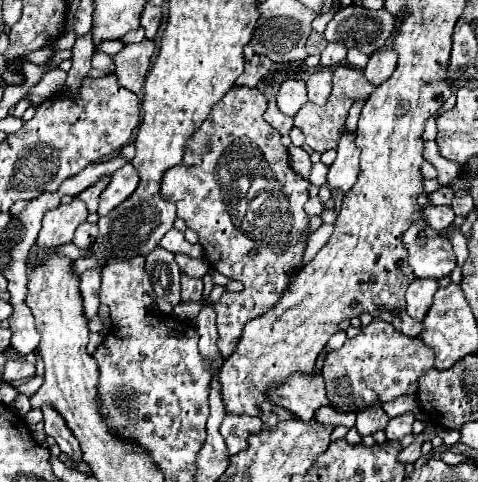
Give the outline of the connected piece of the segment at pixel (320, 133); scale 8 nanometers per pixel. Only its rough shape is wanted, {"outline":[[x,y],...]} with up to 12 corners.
{"outline":[[335,68],[325,106],[307,102],[295,114],[305,144],[337,148],[347,112],[375,86],[361,70]]}

